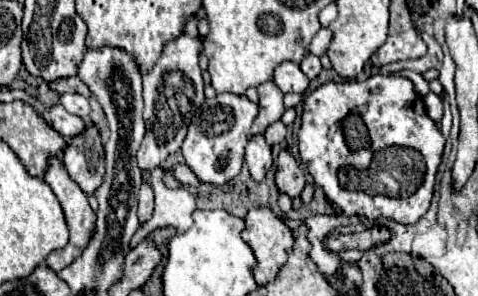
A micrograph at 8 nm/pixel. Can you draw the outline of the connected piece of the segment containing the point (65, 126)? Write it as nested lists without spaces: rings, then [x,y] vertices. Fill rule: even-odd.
[[[61,104],[51,106],[51,108],[47,110],[45,120],[47,120],[47,124],[49,124],[51,128],[55,128],[65,140],[81,134],[83,128],[85,128],[85,120],[81,120],[79,116],[69,114]]]

